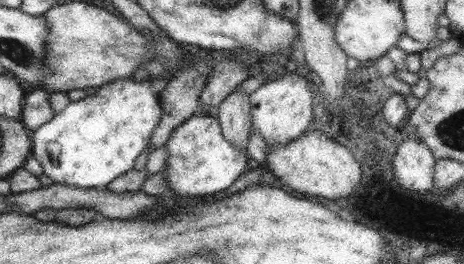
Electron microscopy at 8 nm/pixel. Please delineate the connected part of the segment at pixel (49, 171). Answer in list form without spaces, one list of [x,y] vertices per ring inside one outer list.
[[[124,78],[96,88],[95,92],[77,101],[70,101],[57,115],[47,123],[31,132],[34,157],[43,172],[53,184],[65,184],[81,189],[105,189],[111,180],[117,179],[135,163],[135,157],[150,145],[149,137],[153,135],[162,115],[162,106],[158,94],[151,91],[148,81],[135,82]]]

